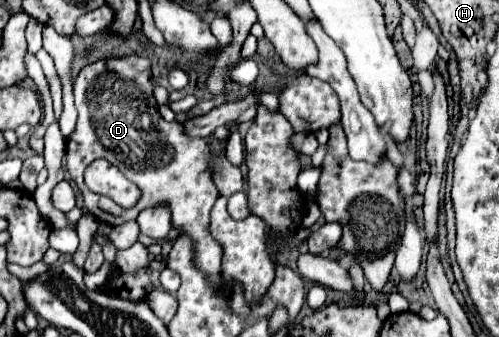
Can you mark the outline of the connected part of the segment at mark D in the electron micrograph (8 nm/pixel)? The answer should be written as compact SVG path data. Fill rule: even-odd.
M141 55L101 59L85 65L79 71L73 83L79 117L73 135L67 139L67 171L77 183L89 213L109 225L121 225L135 219L143 209L167 203L171 209L171 227L193 239L193 257L197 269L219 289L223 287L223 251L209 231L209 211L217 201L219 191L211 173L207 171L211 169L211 157L221 157L225 153L225 141L219 141L215 135L189 137L185 135L185 127L181 123L165 121L157 111L149 75L151 63ZM99 157L105 157L109 163L121 169L127 179L141 187L143 197L135 207L123 209L115 205L113 199L87 189L83 183L83 171Z

